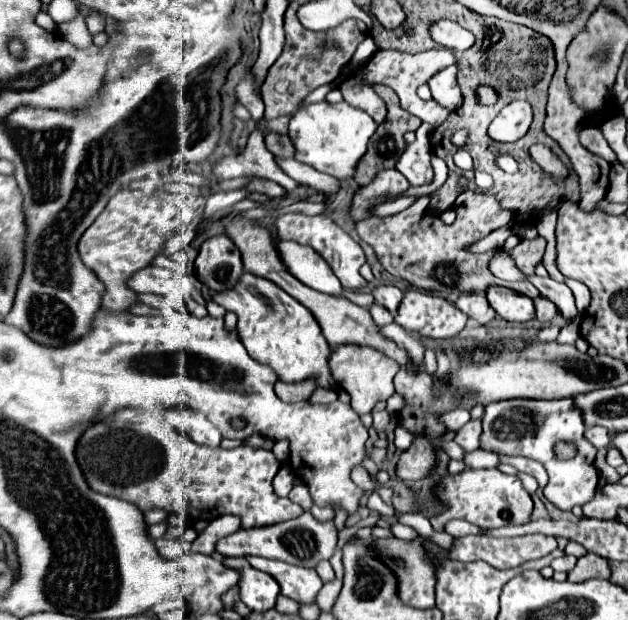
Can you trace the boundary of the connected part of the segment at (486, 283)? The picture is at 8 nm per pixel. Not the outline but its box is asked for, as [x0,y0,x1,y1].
[356,190,540,298]

